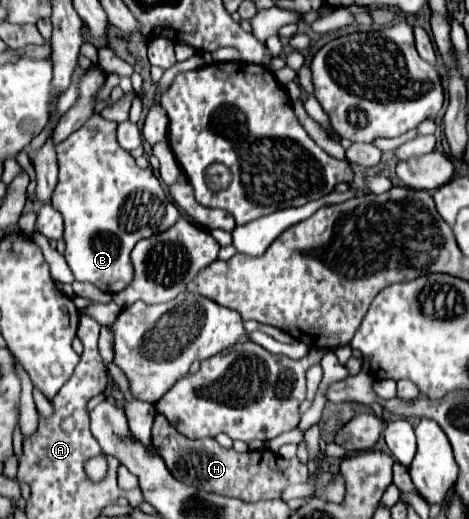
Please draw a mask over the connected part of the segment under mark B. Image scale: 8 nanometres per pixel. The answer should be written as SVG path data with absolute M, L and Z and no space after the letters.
M93 115L79 131L69 135L67 141L57 147L57 165L59 165L59 183L55 187L55 199L51 205L63 215L65 221L65 259L81 283L91 283L105 293L119 293L131 283L133 267L129 253L139 239L151 237L159 231L165 231L179 219L179 209L167 199L159 179L151 169L139 169L129 151L121 149L117 143L117 125L105 121L101 115Z

